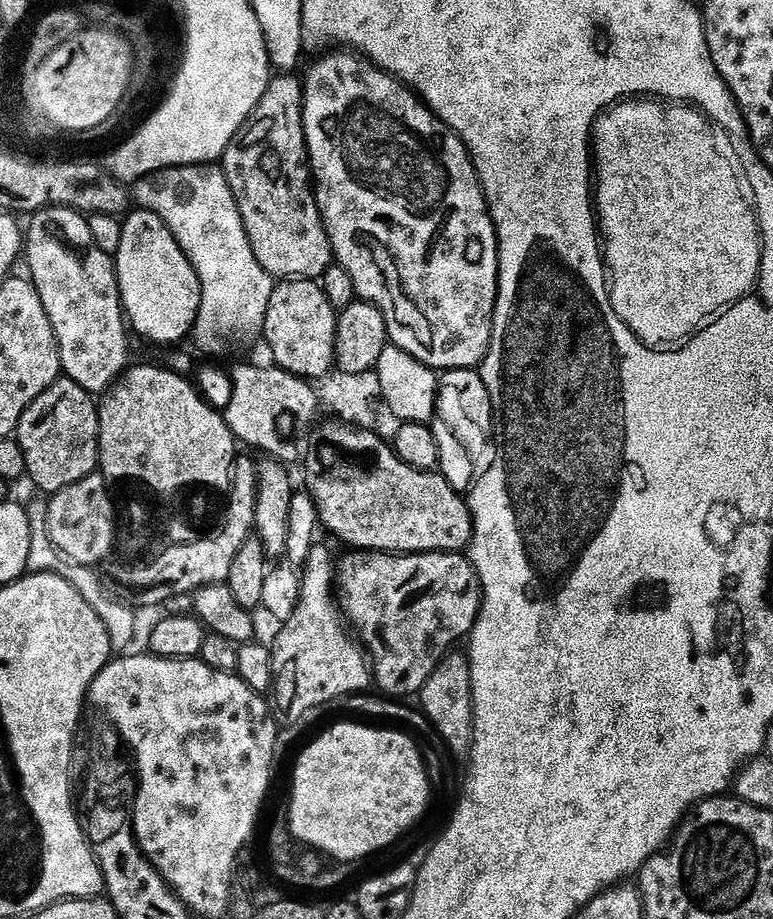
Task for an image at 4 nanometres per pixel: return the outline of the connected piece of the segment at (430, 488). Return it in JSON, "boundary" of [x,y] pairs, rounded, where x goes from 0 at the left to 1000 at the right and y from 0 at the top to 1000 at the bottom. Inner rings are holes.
{"boundary":[[[485,472],[445,474],[440,487],[457,492],[461,501],[440,501],[420,518],[404,518],[396,528],[413,553],[413,569],[424,573],[445,592],[472,596],[476,603],[527,603],[530,601],[594,601],[612,590],[611,557],[605,545],[585,531],[568,513],[549,513],[527,506]]]}

